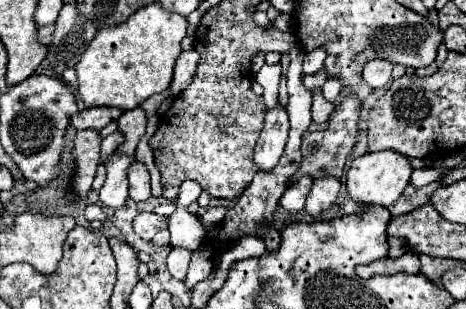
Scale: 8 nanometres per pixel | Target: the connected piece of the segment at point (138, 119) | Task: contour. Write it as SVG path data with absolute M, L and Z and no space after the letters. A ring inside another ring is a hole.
M137 106L133 110L127 110L127 112L123 112L123 116L117 122L119 122L119 132L125 134L125 142L121 144L121 148L117 152L135 154L137 142L145 134L145 126L147 126L145 110L141 106Z

